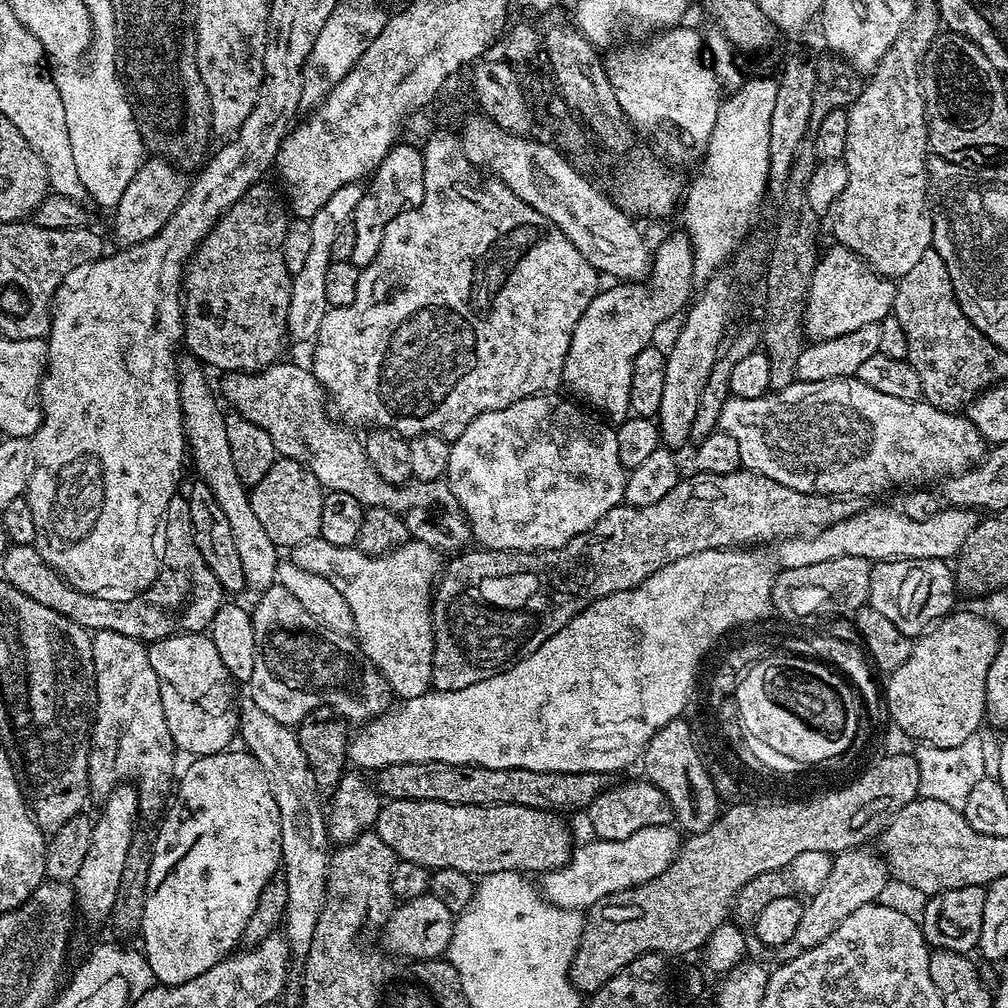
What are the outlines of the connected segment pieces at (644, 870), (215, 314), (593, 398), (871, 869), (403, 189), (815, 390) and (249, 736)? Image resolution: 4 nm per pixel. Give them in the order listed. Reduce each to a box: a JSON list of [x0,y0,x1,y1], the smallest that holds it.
[[539,824,682,910],[182,182,293,374],[563,231,698,422],[778,846,890,961],[350,142,424,268],[719,376,986,498],[238,698,330,961]]

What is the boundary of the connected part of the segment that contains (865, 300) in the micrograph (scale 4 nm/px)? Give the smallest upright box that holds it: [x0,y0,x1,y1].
[804,242,895,341]

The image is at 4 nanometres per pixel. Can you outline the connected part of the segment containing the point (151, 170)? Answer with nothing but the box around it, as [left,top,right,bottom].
[112,158,189,248]

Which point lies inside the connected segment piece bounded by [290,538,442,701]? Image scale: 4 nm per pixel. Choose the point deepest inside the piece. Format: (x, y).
(390, 596)

